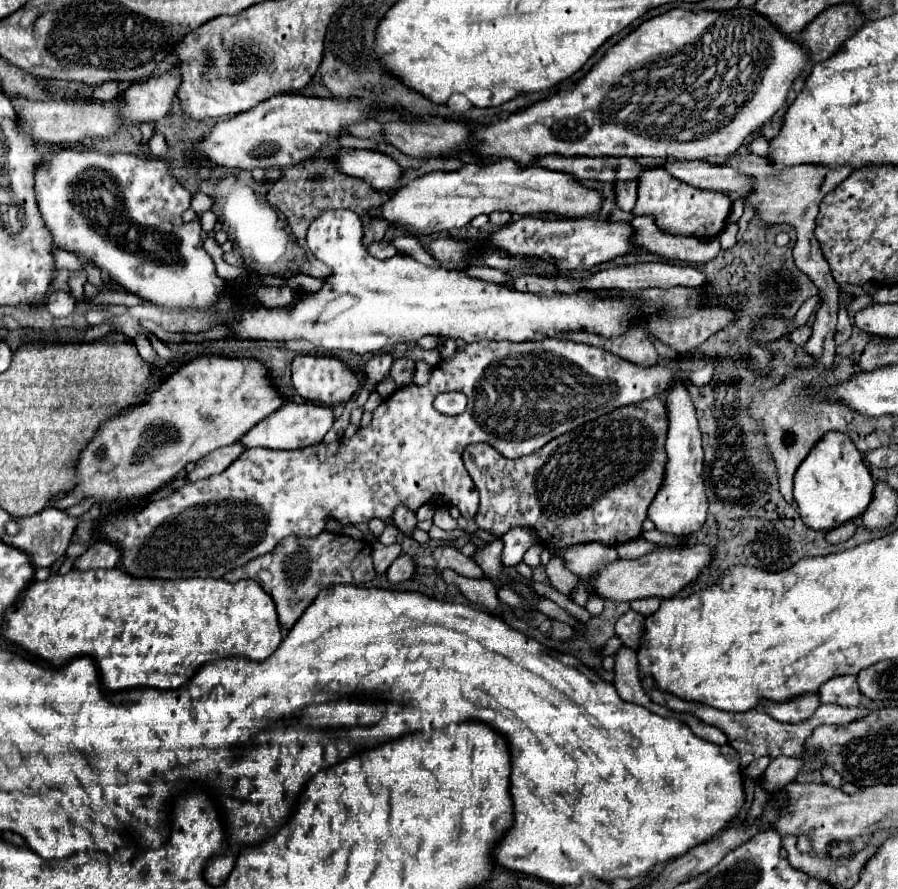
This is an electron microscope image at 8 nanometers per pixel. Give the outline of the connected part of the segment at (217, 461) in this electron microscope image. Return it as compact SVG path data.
M238 442L232 444L232 446L224 446L224 448L216 450L216 452L210 452L208 456L204 456L204 458L200 458L196 462L194 470L188 474L188 480L196 482L200 478L208 478L208 476L224 472L242 452L244 452L244 448Z

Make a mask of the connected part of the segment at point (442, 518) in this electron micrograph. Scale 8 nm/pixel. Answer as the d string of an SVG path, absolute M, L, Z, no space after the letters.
M436 508L436 514L434 514L434 524L442 530L456 530L456 520L448 514L448 508Z

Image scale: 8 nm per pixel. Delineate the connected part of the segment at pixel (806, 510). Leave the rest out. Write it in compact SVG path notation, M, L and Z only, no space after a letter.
M828 432L800 464L794 476L794 498L806 526L814 530L832 530L862 516L874 492L874 480L860 452L842 432Z

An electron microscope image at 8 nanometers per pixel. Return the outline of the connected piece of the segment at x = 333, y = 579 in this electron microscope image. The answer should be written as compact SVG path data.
M322 532L314 538L288 536L284 538L270 554L264 554L248 564L224 574L224 580L238 582L244 578L256 580L274 600L278 612L278 624L284 630L290 630L304 610L314 602L320 590L332 584L366 584L376 576L372 564L372 546L364 540L354 540L342 534Z

